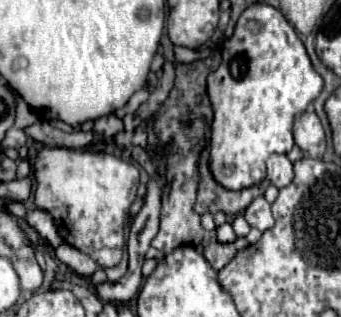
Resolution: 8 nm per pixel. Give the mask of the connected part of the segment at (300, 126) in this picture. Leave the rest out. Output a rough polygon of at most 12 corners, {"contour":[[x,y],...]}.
{"contour":[[311,108],[295,118],[303,154],[323,158],[325,132]]}

